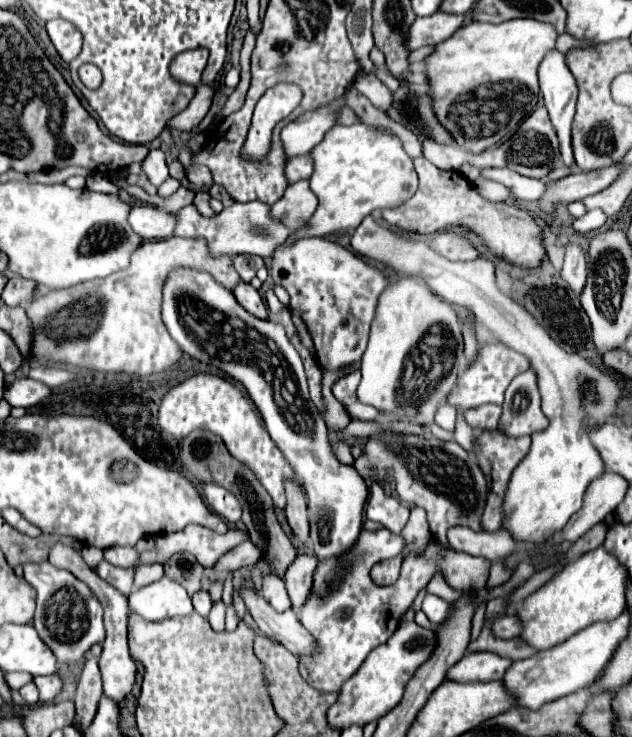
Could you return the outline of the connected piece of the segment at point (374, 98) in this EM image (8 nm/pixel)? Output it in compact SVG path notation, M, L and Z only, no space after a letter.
M362 76L354 82L354 86L358 88L358 92L362 92L372 104L376 104L376 108L380 110L388 110L392 104L392 92L388 90L388 86L384 82L380 82L376 76Z

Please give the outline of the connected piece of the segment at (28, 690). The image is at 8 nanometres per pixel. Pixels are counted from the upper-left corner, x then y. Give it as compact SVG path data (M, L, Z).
M26 684L26 686L22 686L22 688L20 688L20 694L22 694L22 698L24 698L30 706L36 706L36 704L38 704L38 688L36 688L36 684Z

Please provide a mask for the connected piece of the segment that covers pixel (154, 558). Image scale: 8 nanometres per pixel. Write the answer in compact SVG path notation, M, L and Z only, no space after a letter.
M188 524L186 528L168 534L168 536L158 536L156 546L148 552L140 554L140 564L150 564L150 562L166 562L172 554L176 552L190 552L196 556L196 560L210 568L218 562L220 556L236 548L240 542L248 540L248 534L244 530L228 530L226 534L212 532L204 526L198 524Z

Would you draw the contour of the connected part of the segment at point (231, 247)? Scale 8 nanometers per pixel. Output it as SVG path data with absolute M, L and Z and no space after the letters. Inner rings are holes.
M234 202L230 208L224 208L220 214L212 218L204 218L194 204L184 206L182 210L176 212L176 236L180 238L202 238L208 246L210 256L238 256L238 254L258 254L262 258L268 258L272 254L272 248L280 242L286 240L290 230L284 228L284 224L276 222L270 218L268 204L264 202ZM250 230L262 230L262 234L254 234Z

